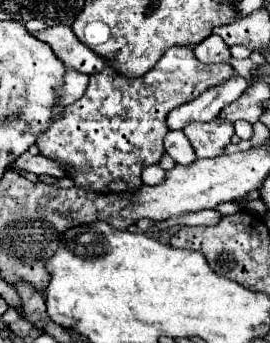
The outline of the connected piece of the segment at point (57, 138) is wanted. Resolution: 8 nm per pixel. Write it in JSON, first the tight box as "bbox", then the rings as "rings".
{"bbox":[36,47,234,193],"rings":[[[170,47],[162,59],[146,75],[128,79],[114,67],[92,75],[86,93],[72,105],[64,107],[62,115],[38,137],[36,145],[48,159],[68,167],[68,177],[76,187],[110,193],[110,183],[128,183],[128,193],[142,187],[140,173],[148,165],[156,165],[164,155],[164,137],[168,133],[168,113],[234,73],[232,65],[200,63],[192,47]]]}

